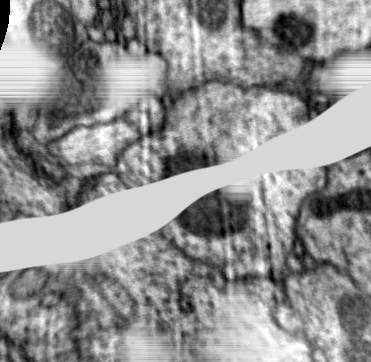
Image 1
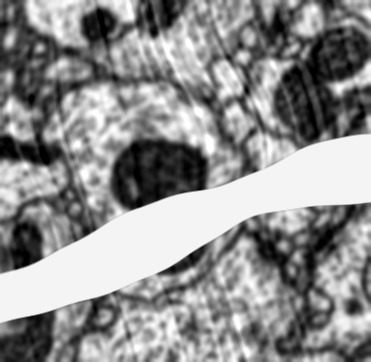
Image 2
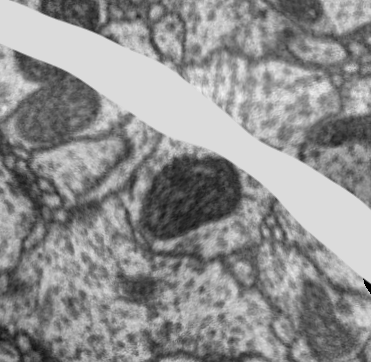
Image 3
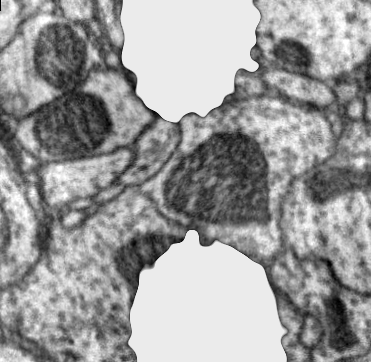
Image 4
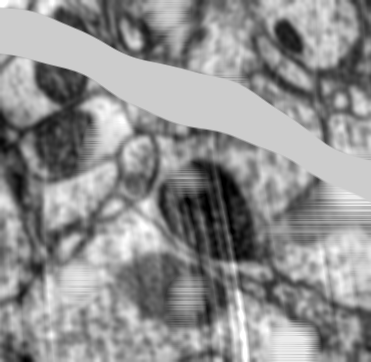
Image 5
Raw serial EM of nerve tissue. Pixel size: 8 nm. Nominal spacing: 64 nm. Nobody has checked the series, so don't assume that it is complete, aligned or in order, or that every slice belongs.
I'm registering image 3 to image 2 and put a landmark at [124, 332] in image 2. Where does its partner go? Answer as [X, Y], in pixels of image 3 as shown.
[220, 298]

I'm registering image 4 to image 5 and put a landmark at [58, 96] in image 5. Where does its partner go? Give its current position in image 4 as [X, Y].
[58, 79]

